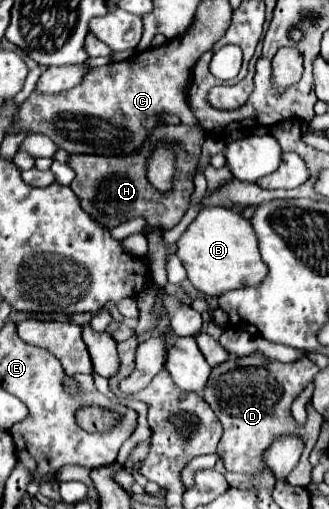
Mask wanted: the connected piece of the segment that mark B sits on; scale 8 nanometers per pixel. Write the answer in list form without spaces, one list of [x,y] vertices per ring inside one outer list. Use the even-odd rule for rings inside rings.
[[[223,206],[199,210],[197,218],[177,240],[177,258],[187,270],[191,284],[209,296],[219,296],[227,290],[243,286],[255,286],[267,274],[267,266],[261,262],[249,220],[245,220],[239,212]]]

